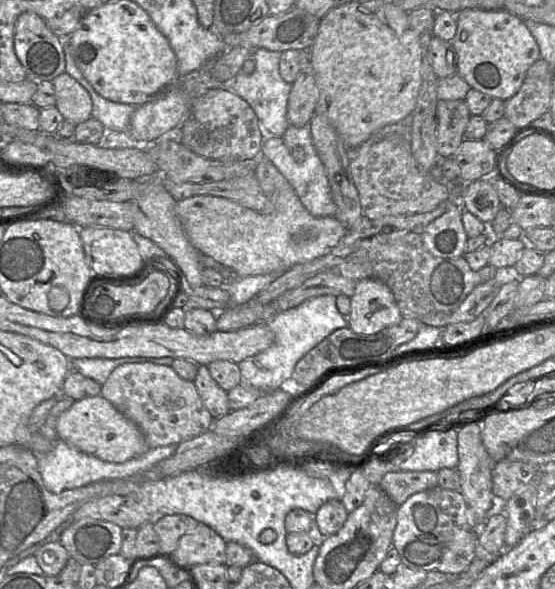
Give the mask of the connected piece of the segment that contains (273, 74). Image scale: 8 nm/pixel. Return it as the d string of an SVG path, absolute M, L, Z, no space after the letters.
M255 49L252 55L255 60L253 74L246 75L240 71L232 80L223 83L223 89L234 92L252 107L267 136L282 137L290 126L287 118L287 104L292 84L285 82L279 73L281 53Z

